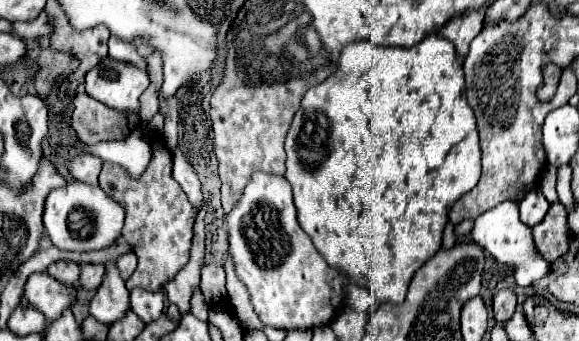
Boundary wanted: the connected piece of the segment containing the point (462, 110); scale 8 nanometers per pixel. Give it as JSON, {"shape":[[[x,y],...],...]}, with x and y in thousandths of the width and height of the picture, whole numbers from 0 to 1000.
{"shape":[[[737,103],[727,126],[713,138],[648,138],[637,120],[613,120],[603,126],[582,179],[582,208],[568,220],[558,243],[541,249],[520,296],[513,320],[503,378],[492,402],[492,443],[496,443],[496,507],[492,525],[506,548],[509,607],[516,630],[516,660],[537,695],[547,742],[575,783],[585,783],[596,806],[603,806],[617,836],[634,842],[658,889],[693,889],[699,877],[699,853],[706,842],[710,812],[717,795],[734,777],[751,736],[762,730],[762,689],[772,660],[772,625],[779,601],[796,584],[796,572],[810,566],[827,531],[831,513],[831,443],[827,443],[827,390],[820,367],[817,320],[803,284],[803,232],[796,173],[789,173],[782,126],[758,103]]]}

